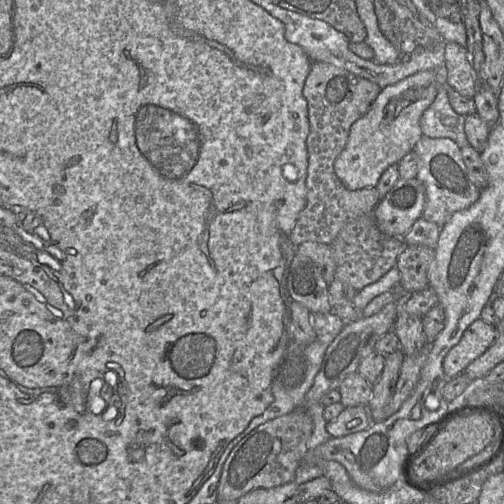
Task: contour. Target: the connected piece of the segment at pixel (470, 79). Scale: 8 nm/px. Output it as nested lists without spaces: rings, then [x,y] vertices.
[[[444,42],[445,84],[460,95],[473,98],[476,92],[476,79],[469,57],[460,45]]]

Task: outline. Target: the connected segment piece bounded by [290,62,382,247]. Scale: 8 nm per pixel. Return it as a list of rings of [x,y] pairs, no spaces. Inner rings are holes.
[[[312,63],[302,92],[308,105],[310,125],[306,140],[306,205],[299,213],[291,232],[291,242],[294,246],[297,247],[305,241],[332,243],[349,221],[373,213],[380,201],[376,187],[347,190],[334,172],[334,163],[347,144],[351,126],[369,110],[381,90],[376,83],[333,64]]]

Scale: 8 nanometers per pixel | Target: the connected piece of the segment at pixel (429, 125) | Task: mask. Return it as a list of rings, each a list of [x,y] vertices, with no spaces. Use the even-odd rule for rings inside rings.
[[[445,88],[439,89],[433,103],[424,111],[420,125],[424,136],[448,138],[460,148],[470,146],[464,131],[465,116],[453,110]]]

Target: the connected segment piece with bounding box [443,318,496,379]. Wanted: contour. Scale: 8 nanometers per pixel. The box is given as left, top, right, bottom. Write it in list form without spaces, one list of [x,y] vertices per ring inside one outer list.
[[[476,319],[463,333],[460,341],[450,349],[443,361],[448,379],[462,374],[466,367],[485,353],[496,339],[496,328]]]

